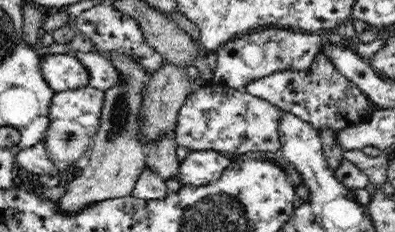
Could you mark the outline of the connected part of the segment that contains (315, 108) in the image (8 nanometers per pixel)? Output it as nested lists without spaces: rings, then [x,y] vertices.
[[[319,52],[314,57],[312,66],[308,67],[308,69],[302,71],[292,71],[291,69],[278,71],[272,75],[254,80],[243,90],[269,101],[283,111],[296,114],[300,119],[311,123],[318,131],[327,130],[328,128],[340,131],[347,127],[367,122],[377,109],[376,105],[355,83],[352,83],[347,77],[339,73],[323,52]]]

